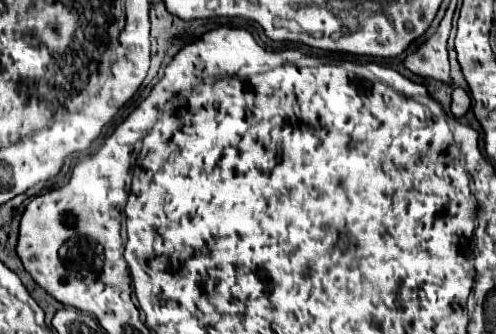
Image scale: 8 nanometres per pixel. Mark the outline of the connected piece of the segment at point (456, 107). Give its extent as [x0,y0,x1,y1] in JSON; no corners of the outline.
[451,88,471,118]

